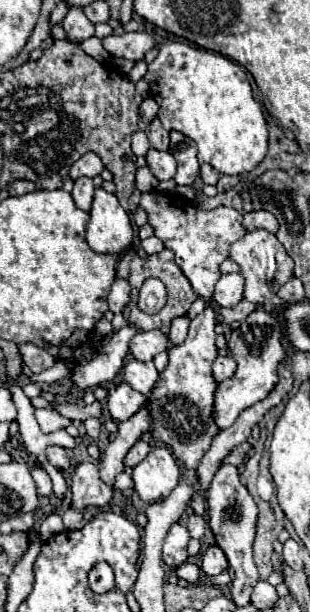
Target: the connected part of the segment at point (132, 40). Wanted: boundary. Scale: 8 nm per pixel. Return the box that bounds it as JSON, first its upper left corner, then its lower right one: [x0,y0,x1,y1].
[103,32,155,60]

